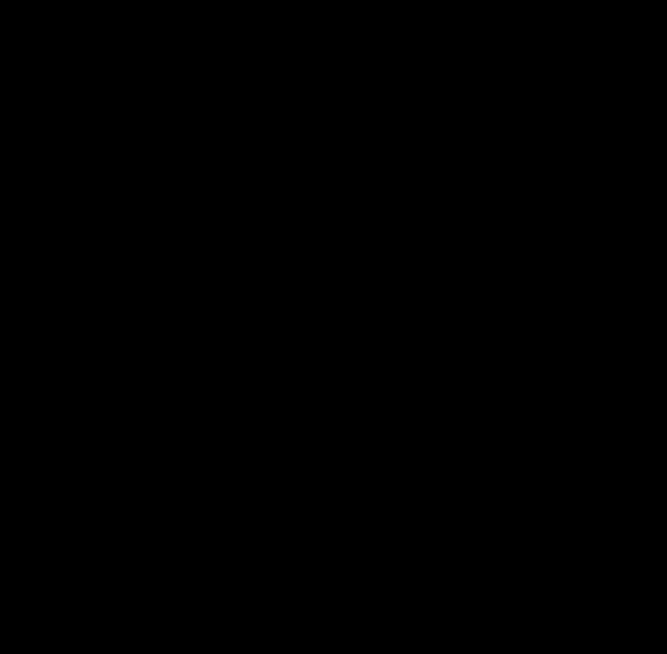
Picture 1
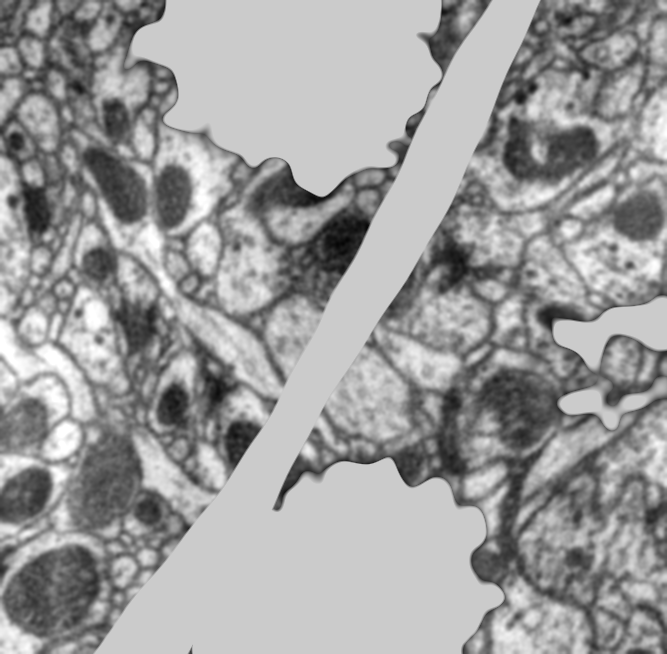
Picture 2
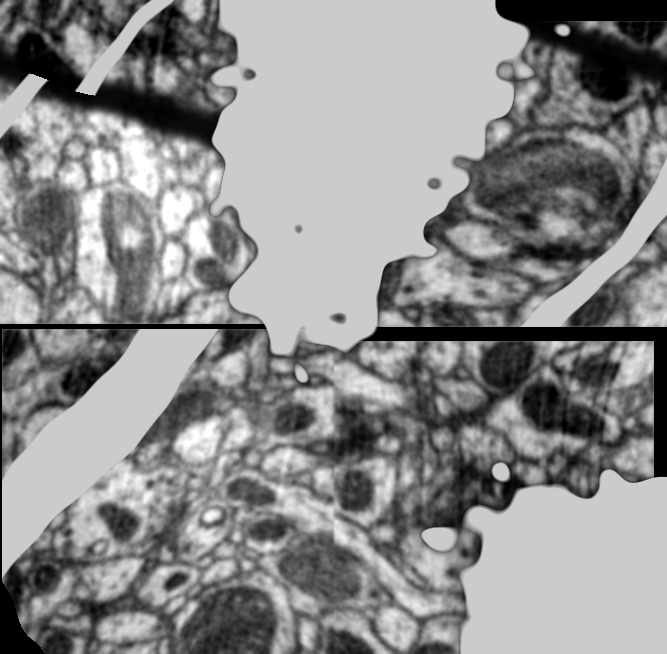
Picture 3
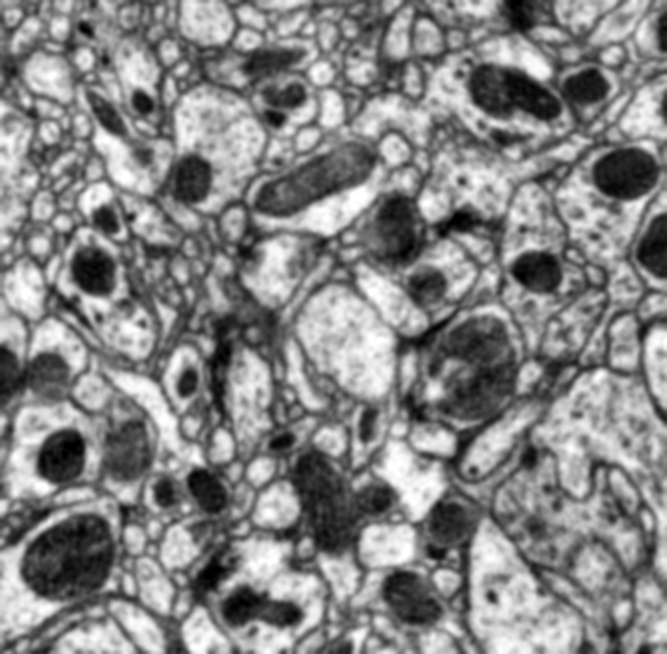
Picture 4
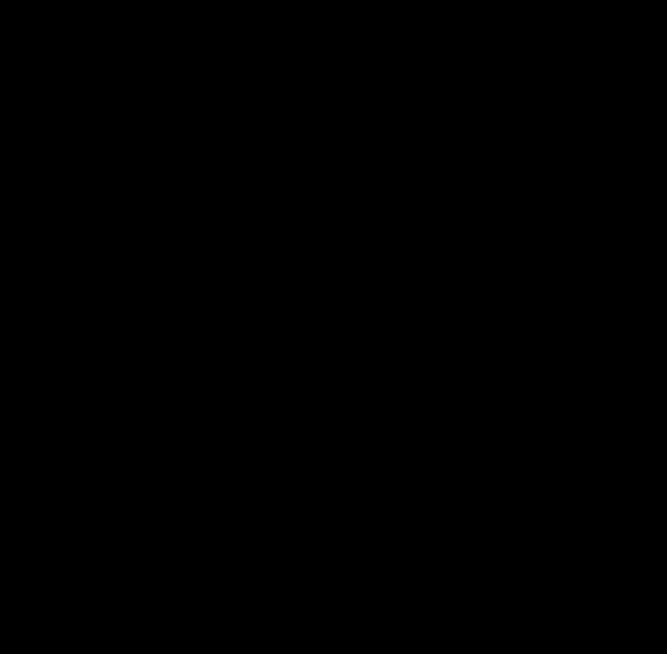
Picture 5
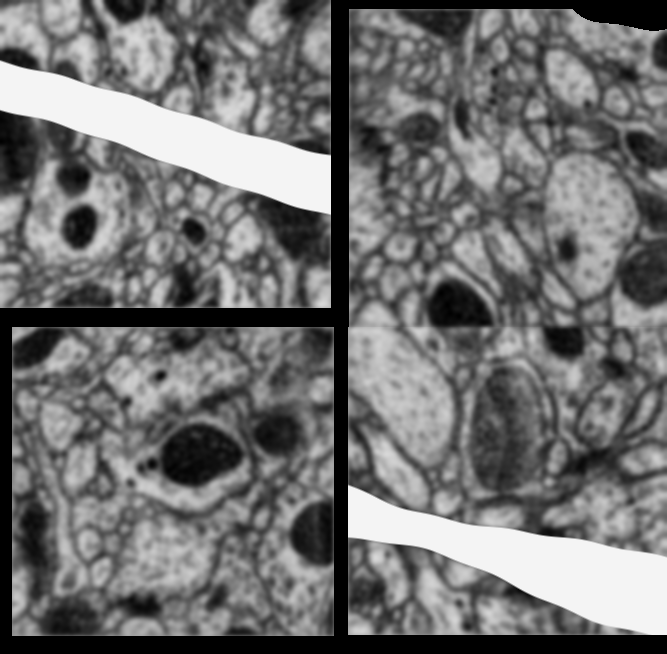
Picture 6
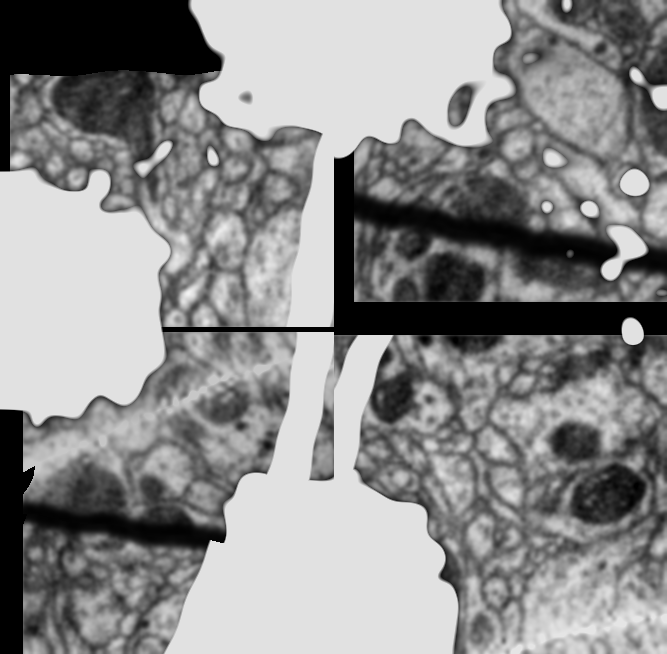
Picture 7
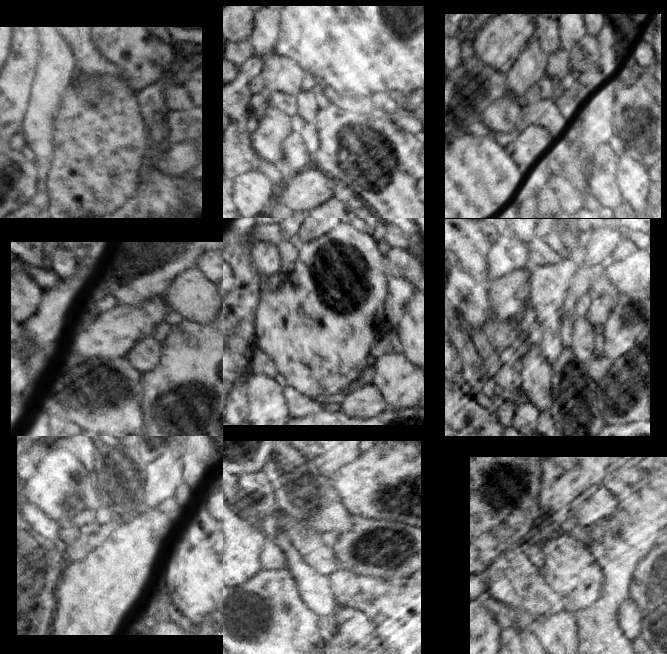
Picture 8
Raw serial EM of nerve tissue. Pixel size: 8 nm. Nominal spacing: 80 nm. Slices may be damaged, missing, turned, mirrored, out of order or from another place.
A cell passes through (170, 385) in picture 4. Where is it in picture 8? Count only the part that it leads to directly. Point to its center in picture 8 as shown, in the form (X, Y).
(266, 409)

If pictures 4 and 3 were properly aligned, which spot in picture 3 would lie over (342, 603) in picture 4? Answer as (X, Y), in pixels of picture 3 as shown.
(20, 405)

